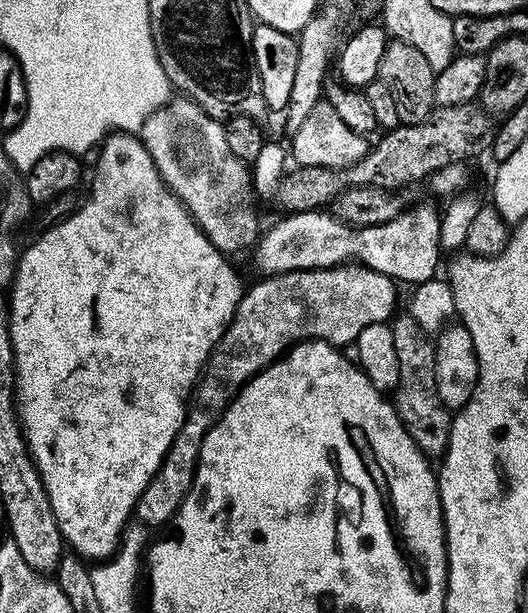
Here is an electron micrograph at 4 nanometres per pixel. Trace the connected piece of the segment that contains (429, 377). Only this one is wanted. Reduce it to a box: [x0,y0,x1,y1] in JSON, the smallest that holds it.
[390,315,453,458]

